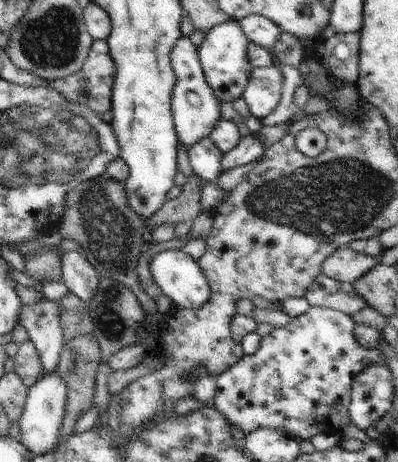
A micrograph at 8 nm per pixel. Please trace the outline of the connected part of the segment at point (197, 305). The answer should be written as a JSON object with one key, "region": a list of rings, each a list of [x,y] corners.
{"region":[[[177,249],[155,255],[149,263],[152,278],[178,309],[201,309],[211,299],[211,286],[198,263]]]}

